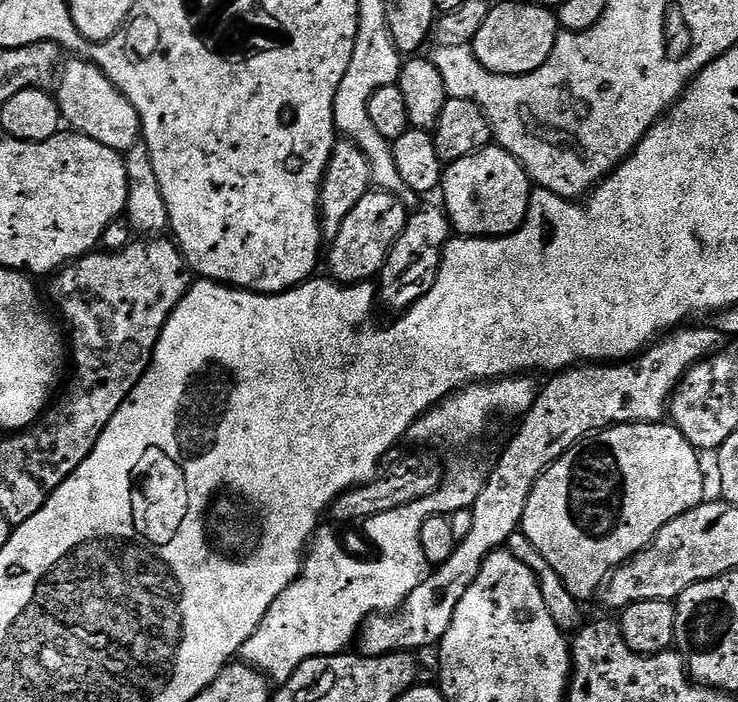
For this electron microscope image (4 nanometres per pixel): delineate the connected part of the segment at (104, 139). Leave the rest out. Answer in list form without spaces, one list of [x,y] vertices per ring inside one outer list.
[[[72,58],[69,61],[59,73],[58,87],[54,92],[63,123],[67,127],[69,124],[73,133],[94,138],[94,142],[102,142],[102,146],[110,146],[110,150],[121,154],[141,143],[138,110],[134,110],[127,98],[112,85],[103,70],[87,58]]]

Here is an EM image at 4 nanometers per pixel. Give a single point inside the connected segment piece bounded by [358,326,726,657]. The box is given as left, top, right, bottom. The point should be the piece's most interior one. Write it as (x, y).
(576, 404)

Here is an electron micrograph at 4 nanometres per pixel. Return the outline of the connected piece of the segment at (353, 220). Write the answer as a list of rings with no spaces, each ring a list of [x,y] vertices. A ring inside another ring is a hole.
[[[369,190],[350,210],[346,222],[338,228],[338,234],[330,241],[326,252],[327,275],[337,284],[363,284],[379,277],[388,252],[394,246],[398,234],[406,226],[410,215],[409,205],[404,204],[393,192]]]

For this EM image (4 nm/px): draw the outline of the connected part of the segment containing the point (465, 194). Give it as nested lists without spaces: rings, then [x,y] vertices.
[[[489,146],[466,158],[458,158],[447,165],[442,177],[442,207],[452,223],[453,233],[466,236],[508,236],[522,226],[528,213],[528,199],[532,197],[533,183],[528,178],[524,166],[519,164],[505,148]]]

